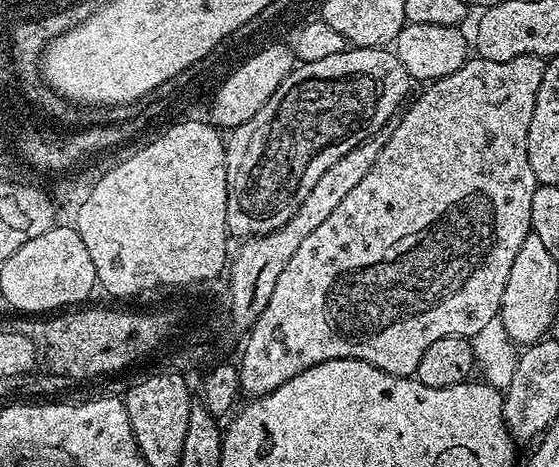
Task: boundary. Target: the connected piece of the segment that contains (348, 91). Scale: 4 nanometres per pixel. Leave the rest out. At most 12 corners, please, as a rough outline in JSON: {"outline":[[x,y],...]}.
{"outline":[[386,47],[295,64],[226,141],[227,230],[275,233],[412,79]]}

